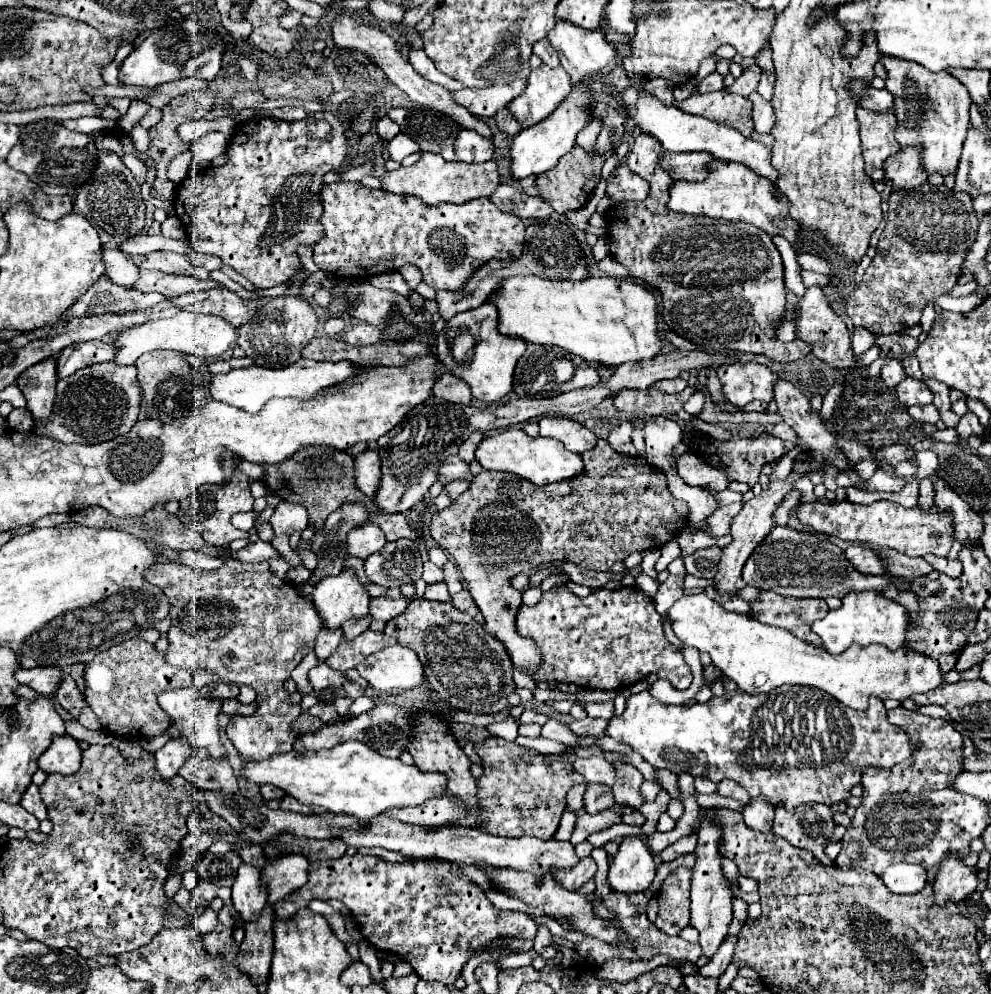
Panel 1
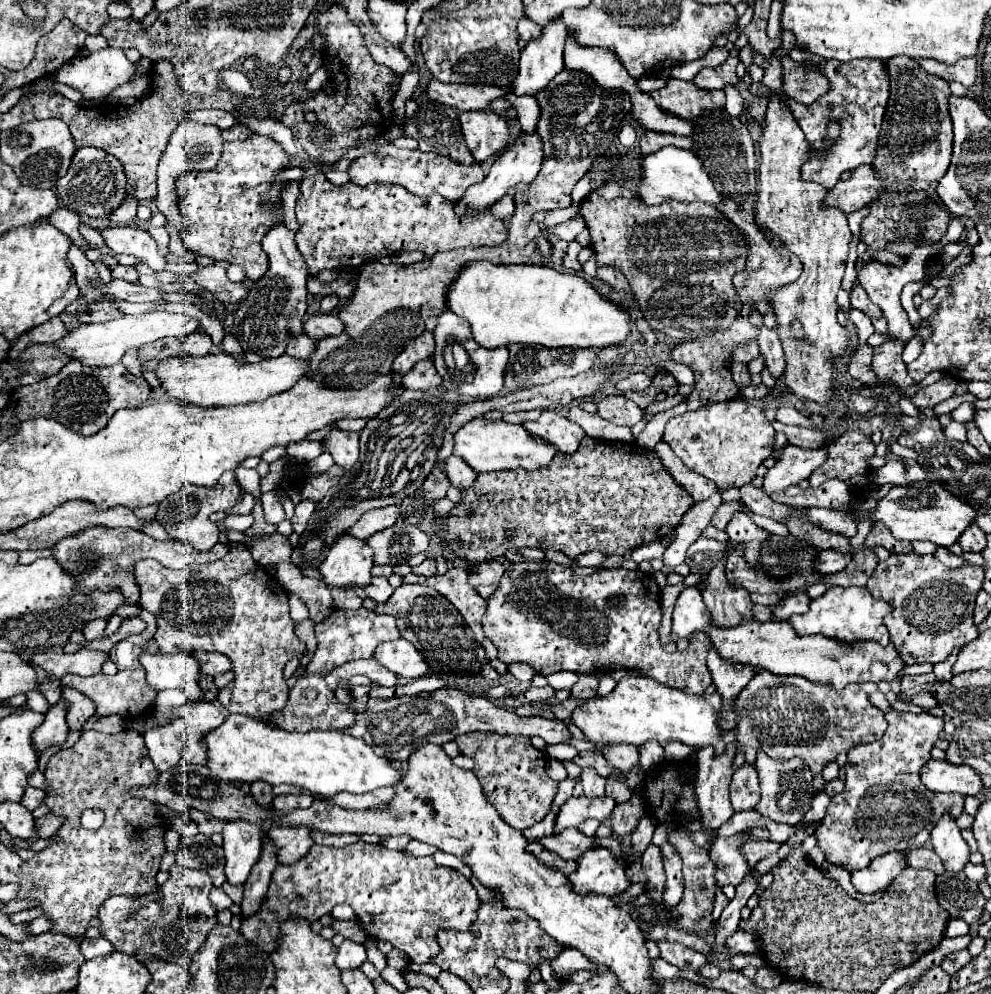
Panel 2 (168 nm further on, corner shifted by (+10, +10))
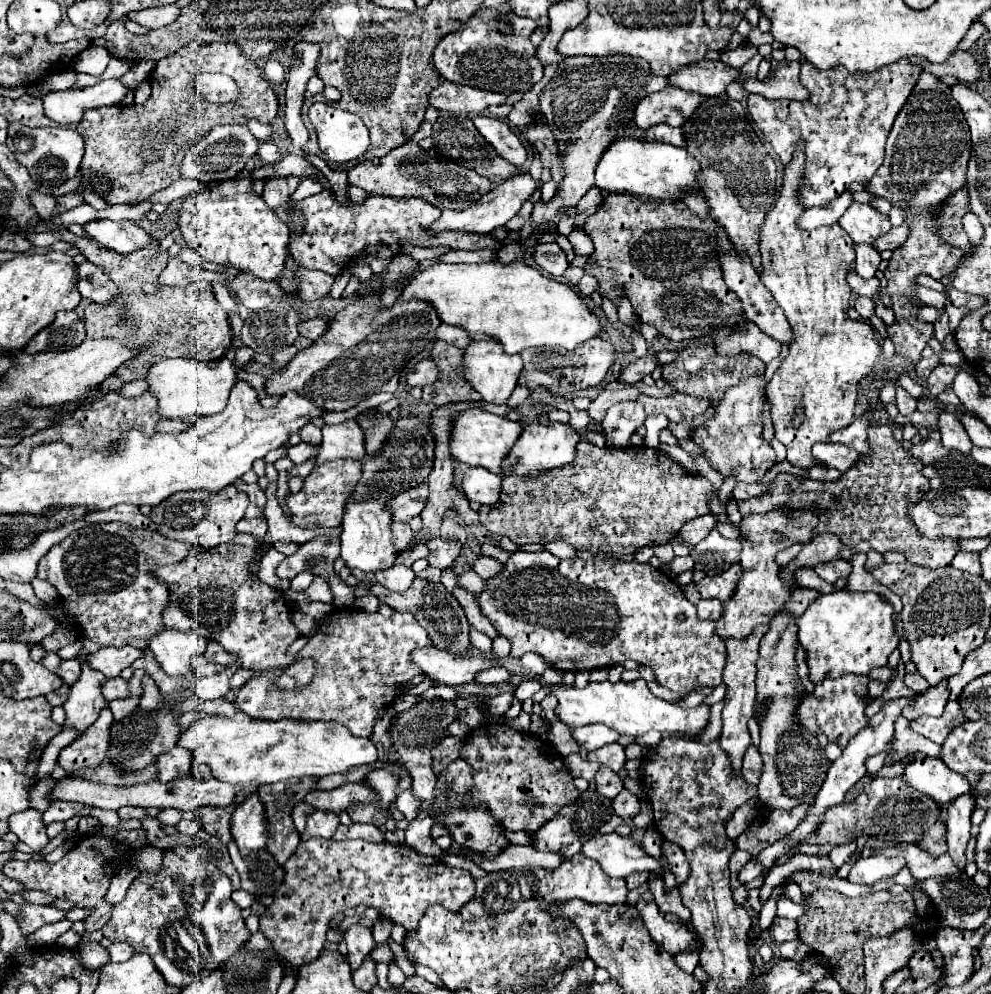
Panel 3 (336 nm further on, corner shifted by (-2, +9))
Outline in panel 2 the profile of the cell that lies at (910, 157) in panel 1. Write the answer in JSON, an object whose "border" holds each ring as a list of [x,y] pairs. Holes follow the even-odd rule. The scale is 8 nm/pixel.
{"border":[[[860,166],[858,170],[850,172],[848,180],[838,182],[830,190],[826,204],[838,206],[846,214],[850,214],[878,198],[878,194],[884,192],[882,186],[886,186],[886,180],[880,178],[872,166]]]}

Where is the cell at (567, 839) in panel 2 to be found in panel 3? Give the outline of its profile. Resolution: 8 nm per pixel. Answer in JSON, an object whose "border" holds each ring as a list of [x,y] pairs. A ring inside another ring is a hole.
{"border":[[[616,833],[594,835],[582,847],[582,853],[590,859],[596,859],[612,877],[626,879],[628,875],[642,871],[664,877],[664,867],[660,865],[660,861],[644,853],[644,849],[632,837],[620,837]]]}

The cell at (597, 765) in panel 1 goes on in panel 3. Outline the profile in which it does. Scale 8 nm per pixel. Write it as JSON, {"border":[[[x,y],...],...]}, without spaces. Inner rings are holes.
{"border":[[[612,743],[612,745],[606,745],[606,747],[600,747],[598,751],[592,751],[588,755],[592,761],[598,761],[606,767],[610,767],[612,771],[620,771],[624,767],[624,747],[620,743]]]}

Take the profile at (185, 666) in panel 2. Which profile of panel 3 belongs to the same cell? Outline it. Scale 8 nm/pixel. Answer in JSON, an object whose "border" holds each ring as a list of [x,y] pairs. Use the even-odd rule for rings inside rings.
{"border":[[[164,627],[162,633],[152,635],[150,637],[150,651],[156,657],[156,661],[160,663],[160,667],[168,673],[168,675],[186,675],[188,671],[192,671],[192,657],[198,653],[204,653],[208,645],[208,639],[202,639],[202,635],[194,635],[194,631],[174,631]]]}

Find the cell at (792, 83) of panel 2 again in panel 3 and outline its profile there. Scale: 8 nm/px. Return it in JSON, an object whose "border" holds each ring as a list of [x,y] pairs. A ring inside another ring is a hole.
{"border":[[[780,61],[772,67],[774,75],[766,79],[746,77],[742,81],[744,89],[748,93],[762,95],[766,99],[796,99],[802,101],[808,97],[808,91],[802,87],[798,75],[800,75],[800,63],[798,61]]]}

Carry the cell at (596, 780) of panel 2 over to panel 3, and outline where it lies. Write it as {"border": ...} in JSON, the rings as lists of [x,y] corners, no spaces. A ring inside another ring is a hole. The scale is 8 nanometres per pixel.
{"border":[[[608,767],[598,769],[594,783],[596,783],[596,791],[608,799],[614,799],[622,791],[622,779]]]}

